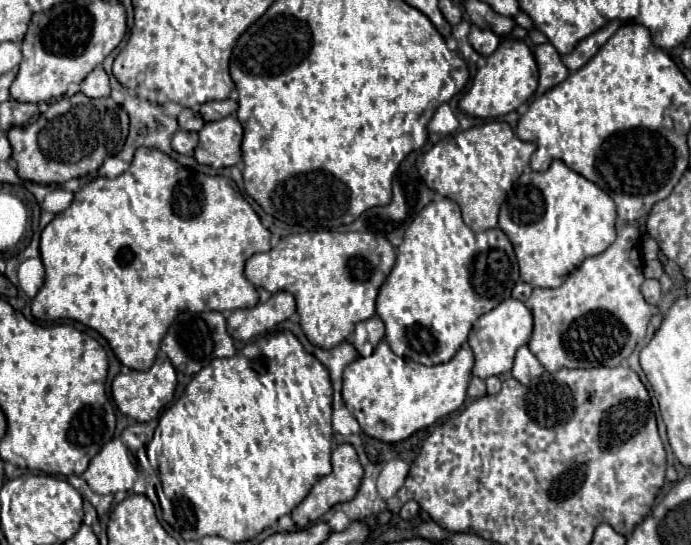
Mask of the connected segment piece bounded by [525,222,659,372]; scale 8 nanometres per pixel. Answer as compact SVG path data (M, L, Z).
M627 222L617 224L617 240L599 256L587 258L577 270L573 270L559 288L535 288L525 306L533 312L533 336L529 340L531 352L545 366L547 372L559 368L597 368L597 366L619 366L631 356L637 342L645 338L651 316L659 314L659 308L649 304L641 296L643 262L639 256L641 232L637 226Z

